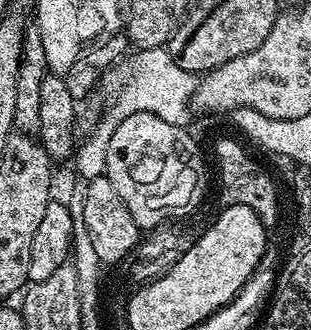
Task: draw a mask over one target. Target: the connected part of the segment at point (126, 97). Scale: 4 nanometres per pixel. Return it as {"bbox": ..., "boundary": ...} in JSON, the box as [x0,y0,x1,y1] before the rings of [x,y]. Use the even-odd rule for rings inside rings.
{"bbox":[75,47,198,182],"boundary":[[[168,47],[142,48],[134,51],[120,65],[120,68],[121,77],[117,80],[113,101],[106,106],[101,121],[94,126],[93,136],[87,137],[85,145],[82,148],[80,145],[75,152],[77,172],[85,182],[105,175],[107,142],[111,142],[111,134],[115,134],[115,126],[119,126],[119,122],[123,122],[123,118],[131,118],[131,114],[150,112],[163,118],[163,122],[184,125],[185,119],[191,116],[191,101],[193,91],[197,88],[198,77],[187,70],[179,70],[179,66],[175,66],[175,62],[171,58]]]}

